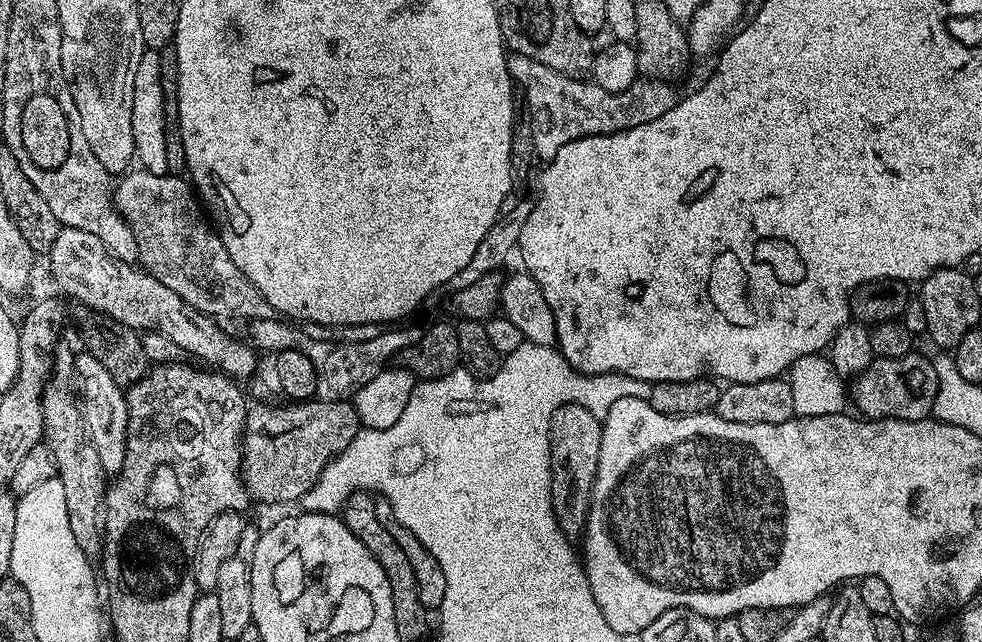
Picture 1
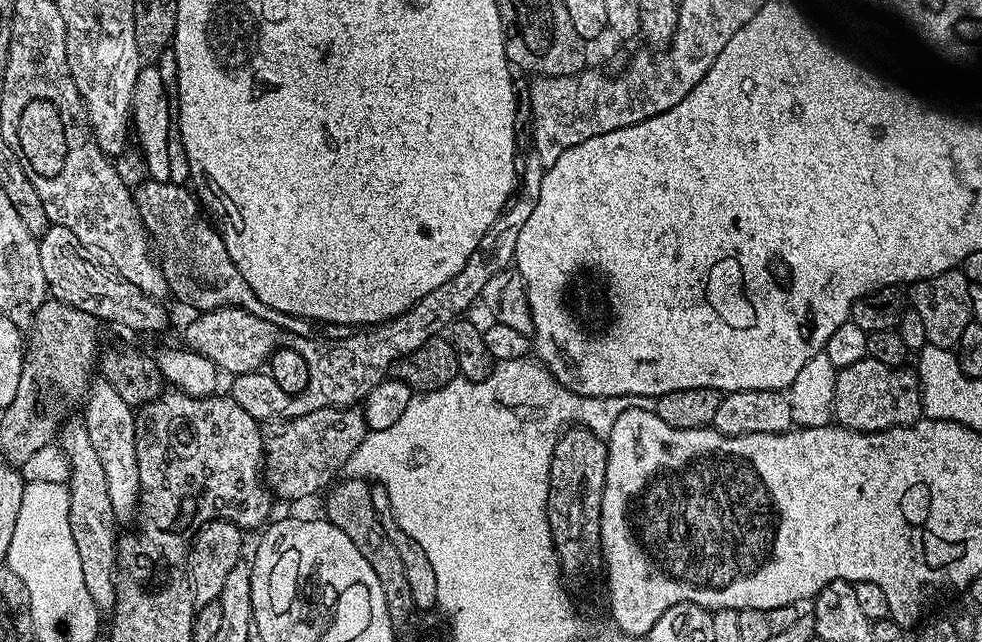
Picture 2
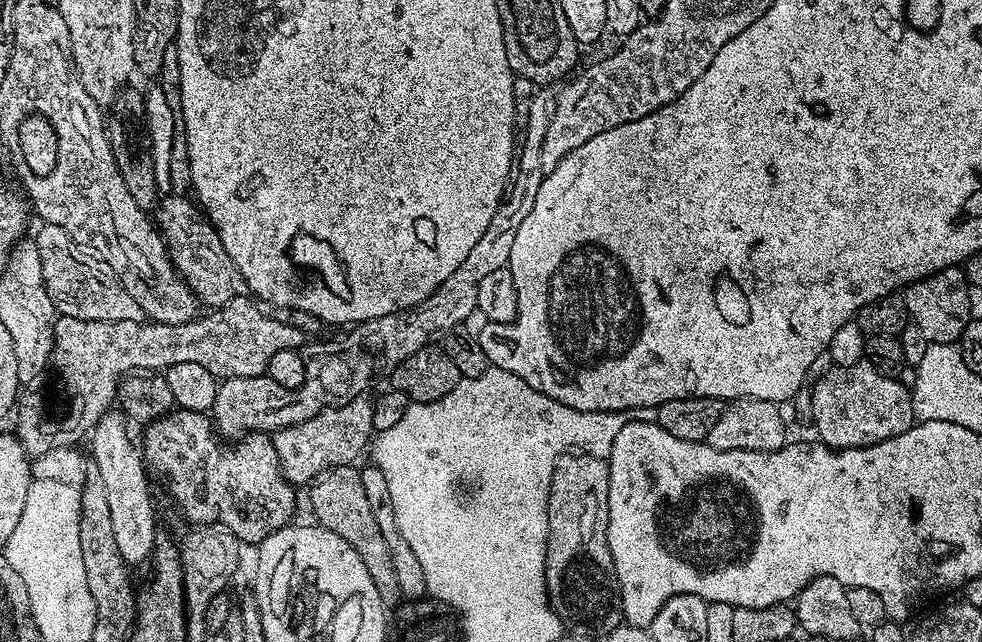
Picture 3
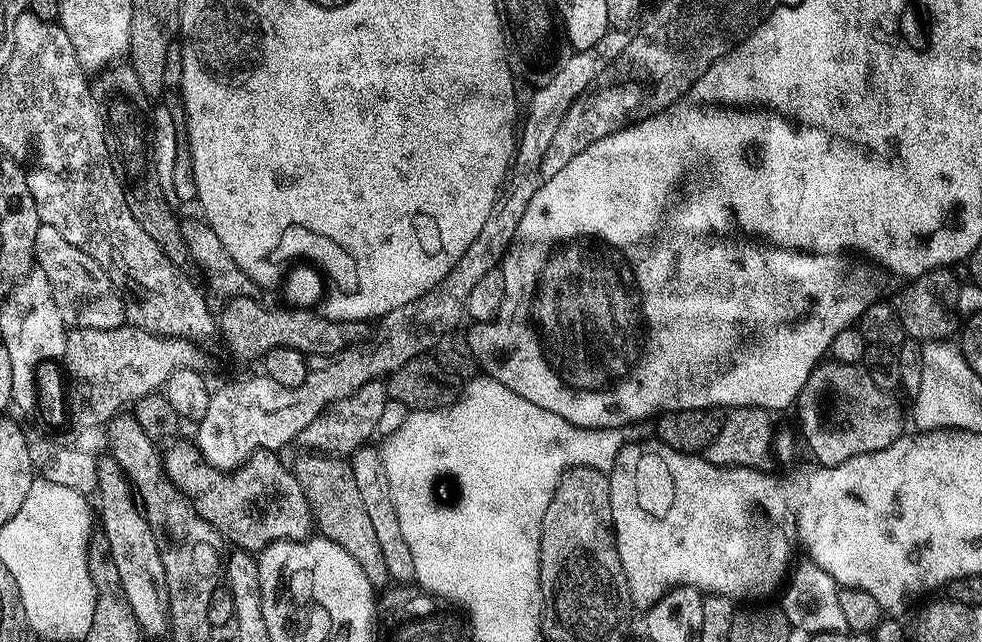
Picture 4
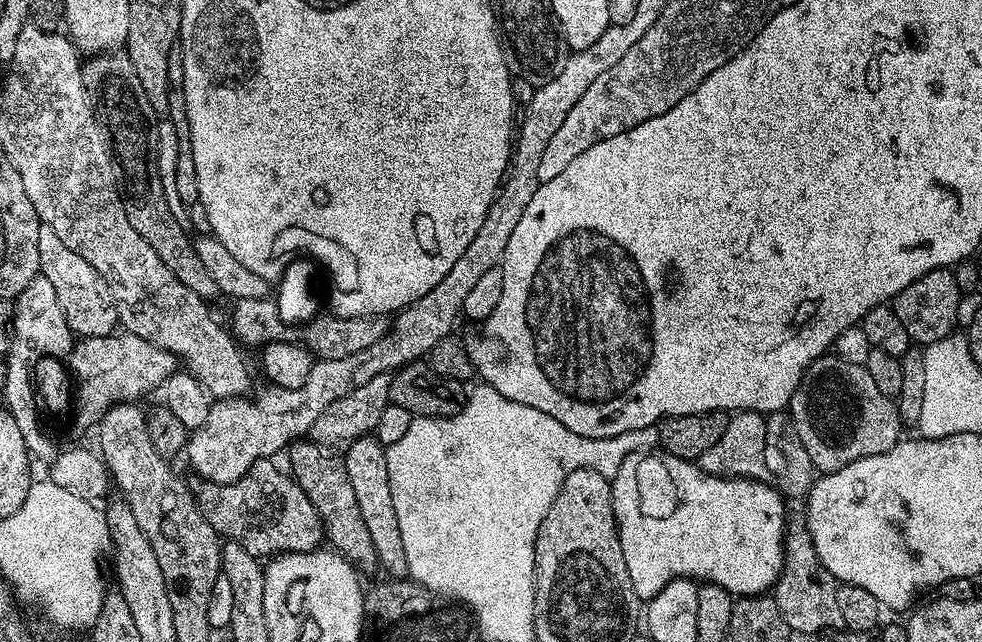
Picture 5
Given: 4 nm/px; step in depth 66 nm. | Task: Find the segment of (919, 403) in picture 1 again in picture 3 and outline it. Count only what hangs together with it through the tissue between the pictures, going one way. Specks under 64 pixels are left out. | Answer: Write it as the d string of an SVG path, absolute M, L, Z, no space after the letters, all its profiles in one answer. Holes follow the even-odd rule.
M868 359L859 360L853 364L838 364L829 367L828 371L819 377L820 380L810 388L812 411L810 419L816 423L819 443L830 448L865 448L871 444L882 442L886 438L894 438L912 427L912 393L907 383L903 384L892 374L885 374Z

